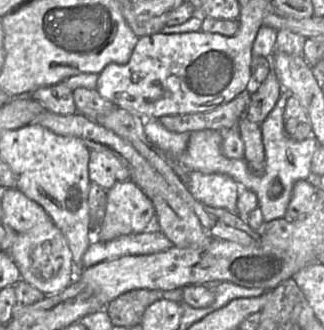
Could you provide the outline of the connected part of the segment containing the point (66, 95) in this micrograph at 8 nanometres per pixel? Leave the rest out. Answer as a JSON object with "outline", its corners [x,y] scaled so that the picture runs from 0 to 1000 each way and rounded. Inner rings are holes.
{"outline":[[[198,252],[114,267],[90,291],[160,342],[222,348],[238,339],[222,273]]]}

